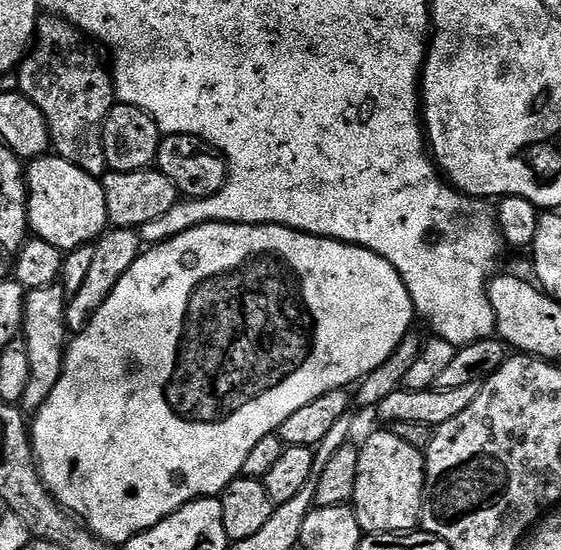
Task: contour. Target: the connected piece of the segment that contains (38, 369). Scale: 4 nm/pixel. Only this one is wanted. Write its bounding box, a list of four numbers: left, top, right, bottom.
[19,283,71,414]

